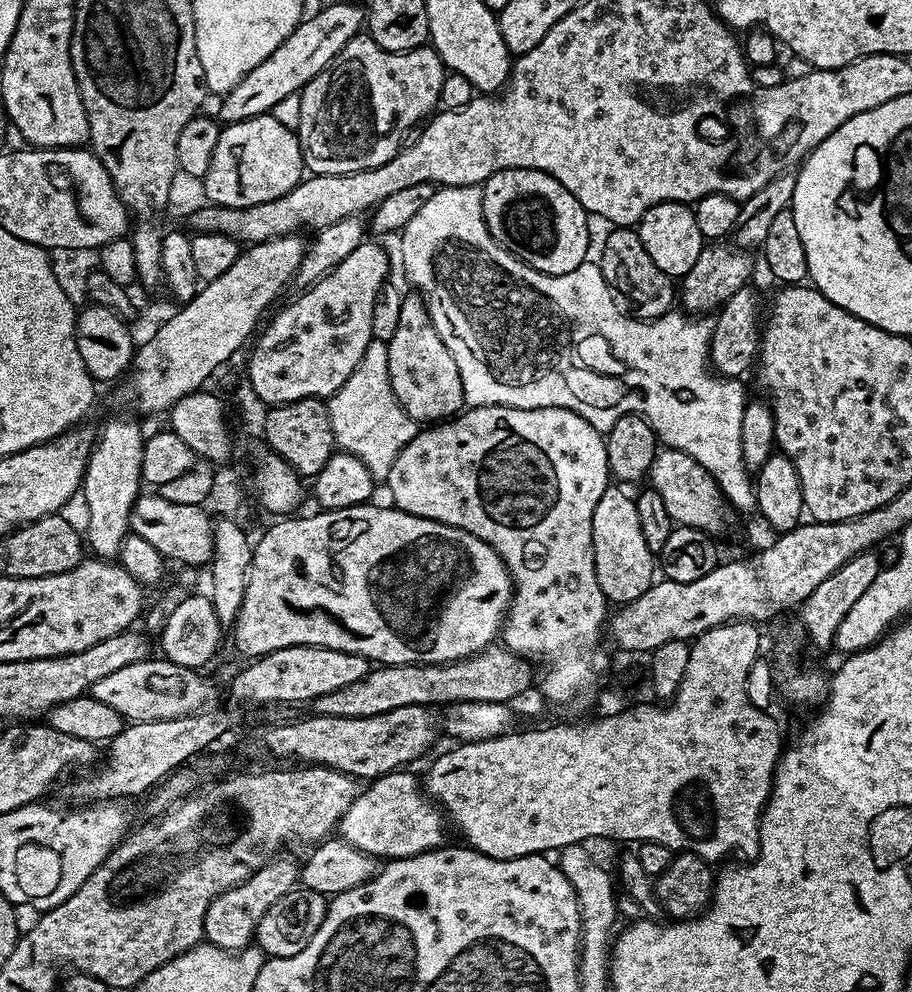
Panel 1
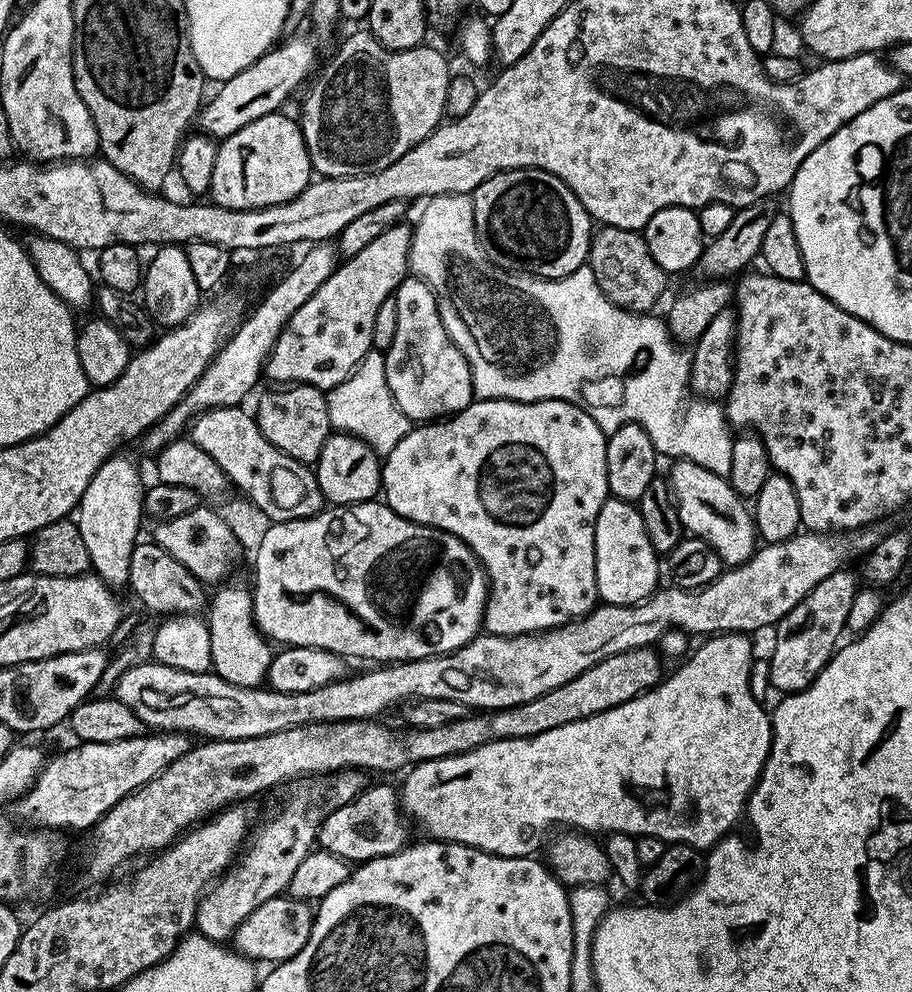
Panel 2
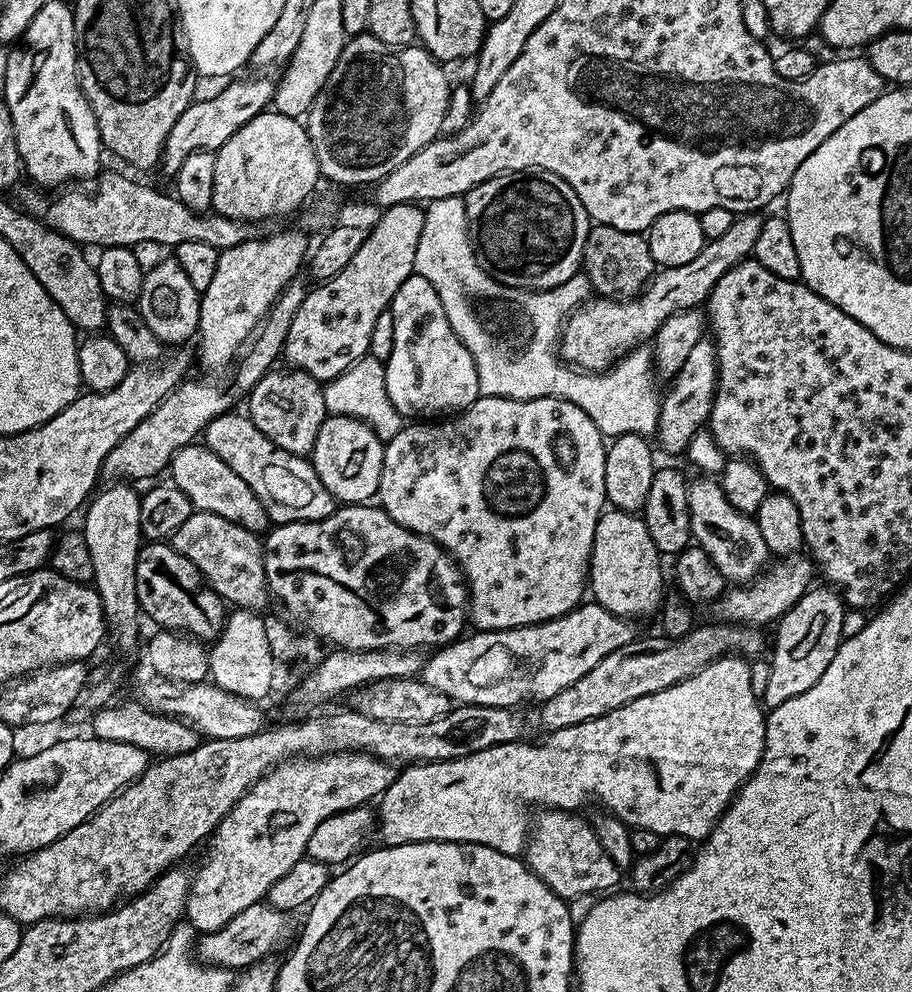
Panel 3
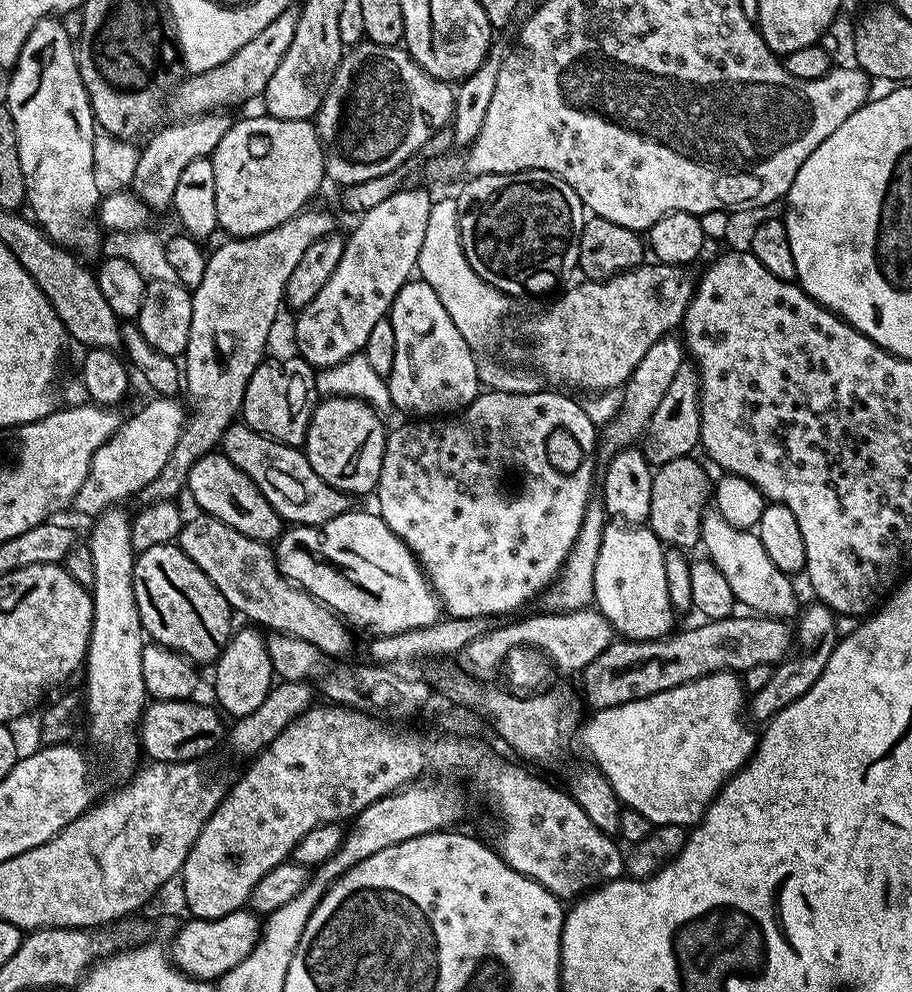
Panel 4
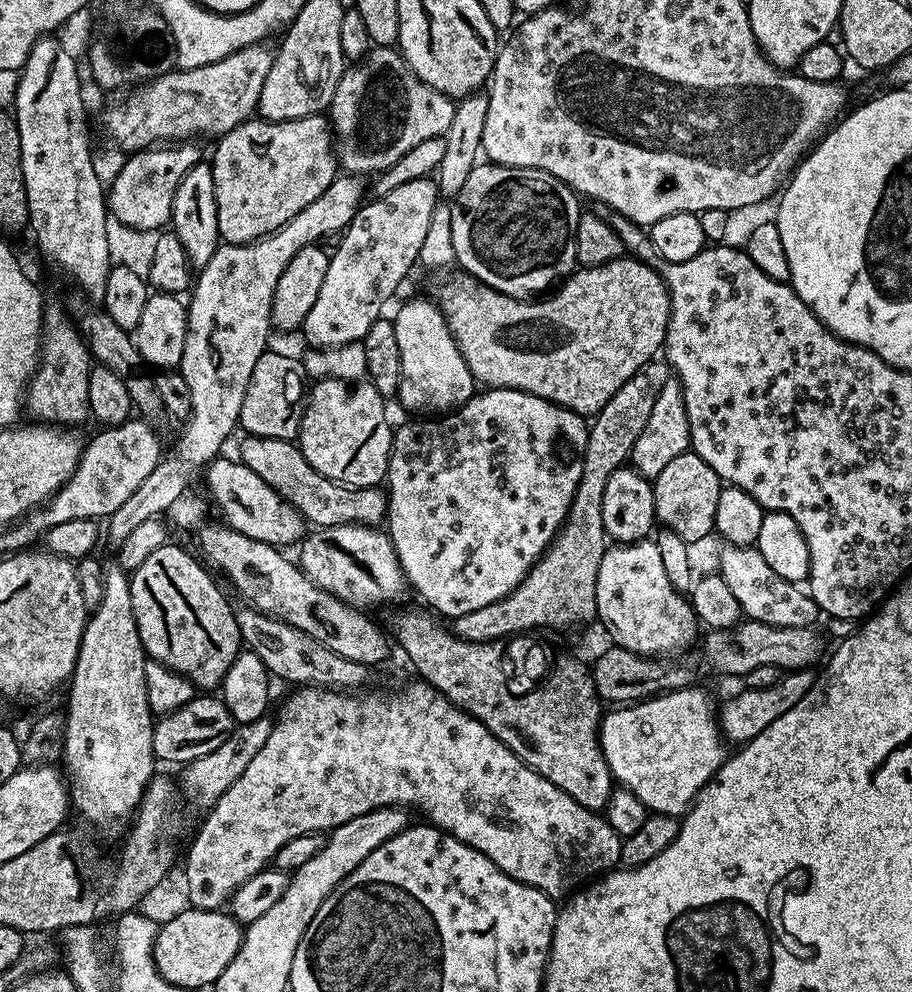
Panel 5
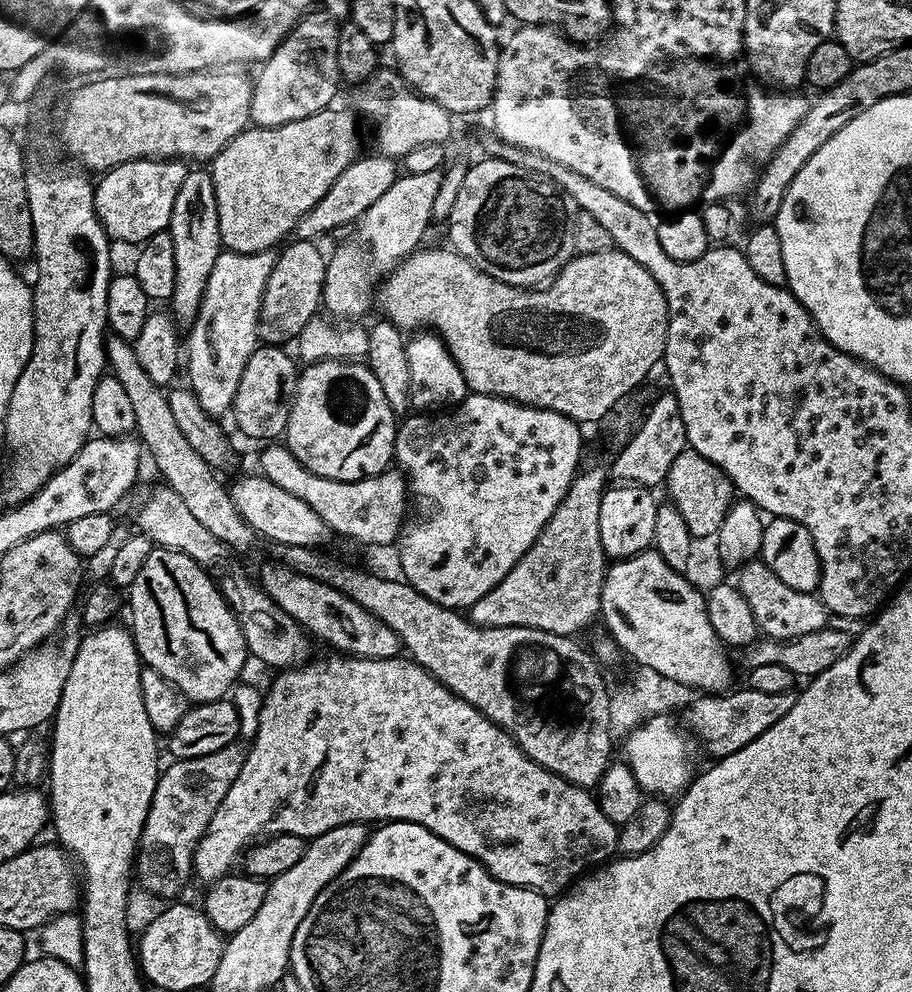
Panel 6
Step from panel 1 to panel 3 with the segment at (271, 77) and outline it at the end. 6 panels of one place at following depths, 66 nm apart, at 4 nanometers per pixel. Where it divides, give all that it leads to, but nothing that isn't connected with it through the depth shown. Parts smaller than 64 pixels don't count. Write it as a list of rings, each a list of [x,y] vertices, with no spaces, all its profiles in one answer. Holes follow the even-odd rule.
[[[233,79],[231,82],[233,84],[228,84],[225,86],[224,89],[221,90],[221,92],[216,92],[213,94],[212,97],[209,98],[209,100],[200,100],[201,98],[193,99],[192,105],[188,107],[187,110],[184,111],[182,114],[182,118],[178,118],[178,122],[174,122],[174,126],[172,129],[170,129],[170,134],[166,138],[166,142],[164,143],[164,155],[162,157],[162,168],[165,168],[166,171],[168,171],[168,174],[174,174],[177,172],[177,170],[182,166],[182,162],[186,162],[186,158],[190,158],[190,154],[194,154],[195,152],[214,152],[217,153],[220,151],[221,146],[224,145],[227,140],[232,137],[238,130],[242,130],[242,126],[246,126],[246,122],[250,122],[254,117],[257,116],[262,111],[265,111],[271,105],[272,102],[272,96],[274,93],[276,93],[276,85],[273,83],[273,81],[270,79],[268,80],[236,80]]]

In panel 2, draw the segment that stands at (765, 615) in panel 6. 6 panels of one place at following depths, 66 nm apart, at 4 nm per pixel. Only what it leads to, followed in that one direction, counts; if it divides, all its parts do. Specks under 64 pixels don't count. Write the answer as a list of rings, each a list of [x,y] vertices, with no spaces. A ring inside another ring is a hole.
[[[677,460],[671,465],[672,484],[670,492],[674,497],[676,513],[681,529],[689,537],[705,540],[725,565],[745,564],[758,547],[758,533],[753,513],[745,501],[732,489],[725,477],[706,470],[689,460]]]

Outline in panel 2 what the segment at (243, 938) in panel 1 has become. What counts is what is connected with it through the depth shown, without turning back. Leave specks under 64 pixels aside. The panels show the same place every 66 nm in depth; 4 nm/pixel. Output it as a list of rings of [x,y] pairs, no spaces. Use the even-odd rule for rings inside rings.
[[[288,804],[281,812],[274,813],[269,820],[264,820],[261,824],[259,821],[251,833],[250,843],[243,849],[242,859],[239,863],[229,868],[200,897],[200,904],[196,907],[195,931],[201,932],[210,940],[231,941],[238,926],[242,926],[242,922],[246,918],[250,918],[250,914],[254,914],[254,910],[258,910],[258,906],[262,906],[262,902],[281,895],[287,889],[290,878],[294,878],[294,870],[298,870],[302,858],[306,858],[306,854],[313,851],[314,845],[317,843],[321,816],[322,812],[316,808],[307,808],[304,804]]]

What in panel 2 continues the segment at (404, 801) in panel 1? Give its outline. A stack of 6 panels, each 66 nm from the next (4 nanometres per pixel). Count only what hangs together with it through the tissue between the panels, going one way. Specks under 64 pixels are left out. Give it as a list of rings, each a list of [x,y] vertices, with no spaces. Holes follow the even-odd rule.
[[[376,784],[365,787],[350,802],[337,804],[332,813],[321,819],[318,829],[318,844],[329,852],[349,862],[373,860],[399,852],[409,843],[406,817],[400,807],[400,797],[395,787]]]

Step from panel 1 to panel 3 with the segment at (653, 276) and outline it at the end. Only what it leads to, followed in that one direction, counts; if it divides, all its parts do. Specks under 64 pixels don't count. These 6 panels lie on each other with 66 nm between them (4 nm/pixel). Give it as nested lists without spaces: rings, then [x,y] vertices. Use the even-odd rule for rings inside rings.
[[[593,223],[586,234],[586,246],[584,247],[584,258],[582,261],[583,275],[588,277],[588,282],[593,293],[604,298],[623,300],[639,293],[644,285],[652,279],[657,271],[658,265],[652,259],[650,246],[647,239],[641,233],[627,232],[626,230],[614,230],[614,226]]]

